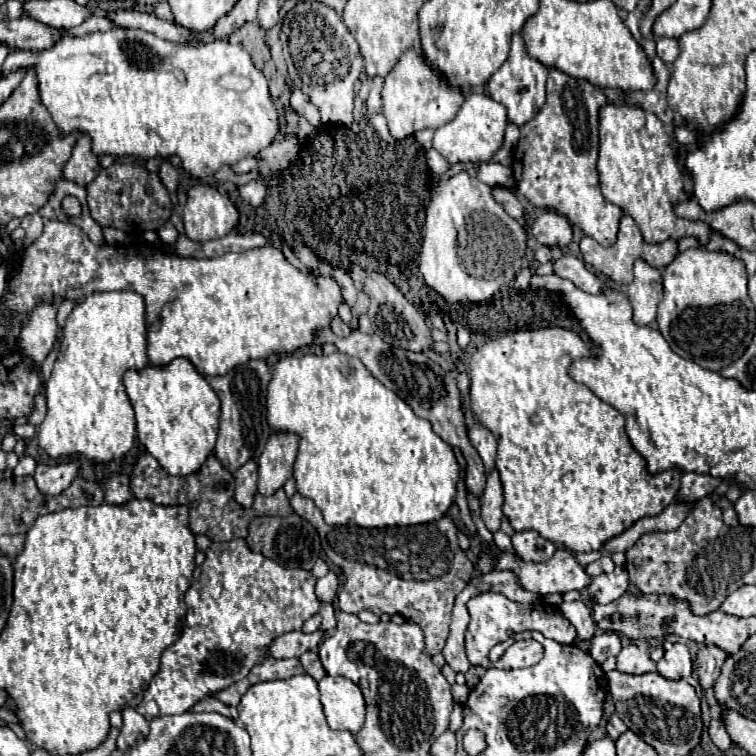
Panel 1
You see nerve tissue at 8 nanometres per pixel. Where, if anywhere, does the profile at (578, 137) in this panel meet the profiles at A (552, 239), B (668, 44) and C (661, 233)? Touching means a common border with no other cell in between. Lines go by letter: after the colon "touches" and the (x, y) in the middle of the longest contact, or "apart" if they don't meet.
A: touches (561, 214)
B: apart
C: touches (597, 159)

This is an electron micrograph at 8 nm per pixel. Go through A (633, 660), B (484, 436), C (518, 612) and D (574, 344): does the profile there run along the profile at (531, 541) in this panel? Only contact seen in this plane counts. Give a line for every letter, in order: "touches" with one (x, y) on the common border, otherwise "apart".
A: apart
B: apart
C: apart
D: touches (539, 534)

